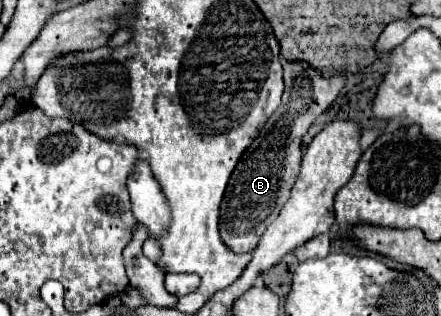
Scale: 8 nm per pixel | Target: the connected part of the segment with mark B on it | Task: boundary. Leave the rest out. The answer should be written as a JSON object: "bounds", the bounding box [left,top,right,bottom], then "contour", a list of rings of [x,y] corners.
{"bounds":[220,59,344,253],"contour":[[[284,59],[282,65],[286,83],[282,105],[266,121],[254,143],[240,157],[220,205],[220,235],[224,243],[236,253],[252,251],[266,227],[278,217],[282,205],[288,201],[292,183],[296,181],[300,171],[302,137],[306,135],[314,119],[324,113],[328,105],[338,97],[344,85],[342,77],[326,79],[306,61]]]}

